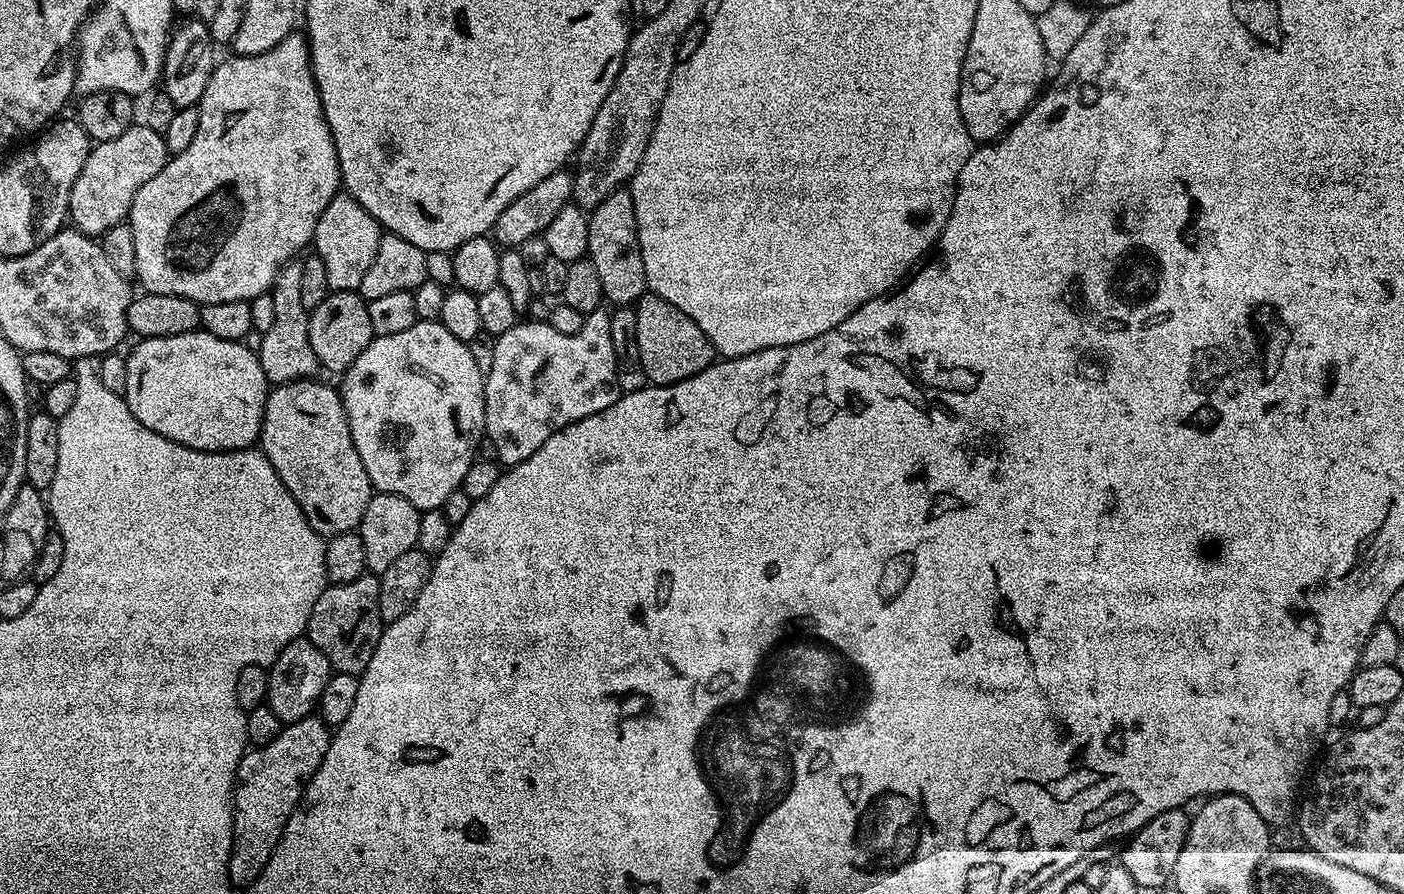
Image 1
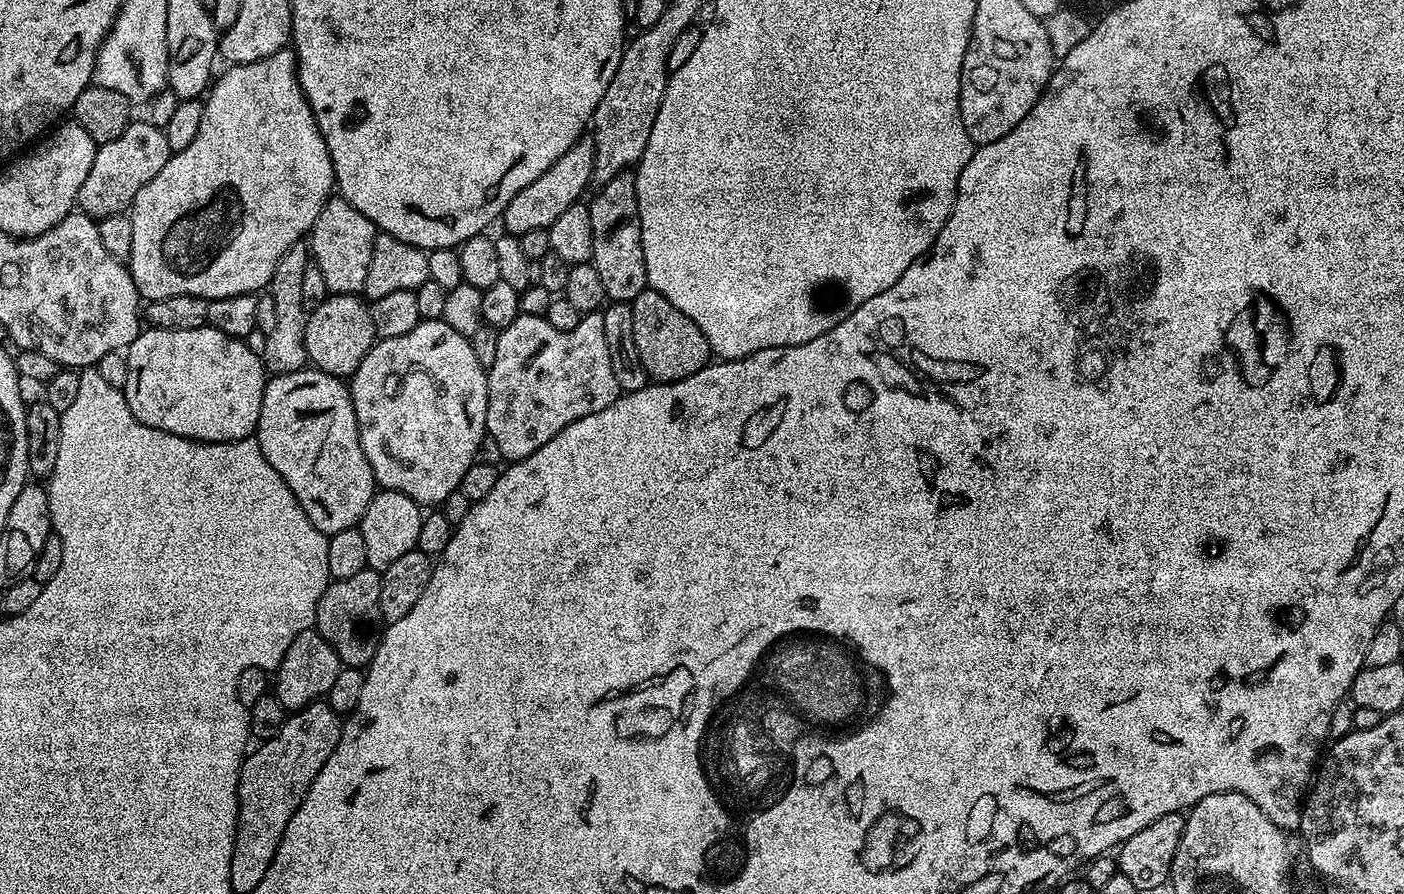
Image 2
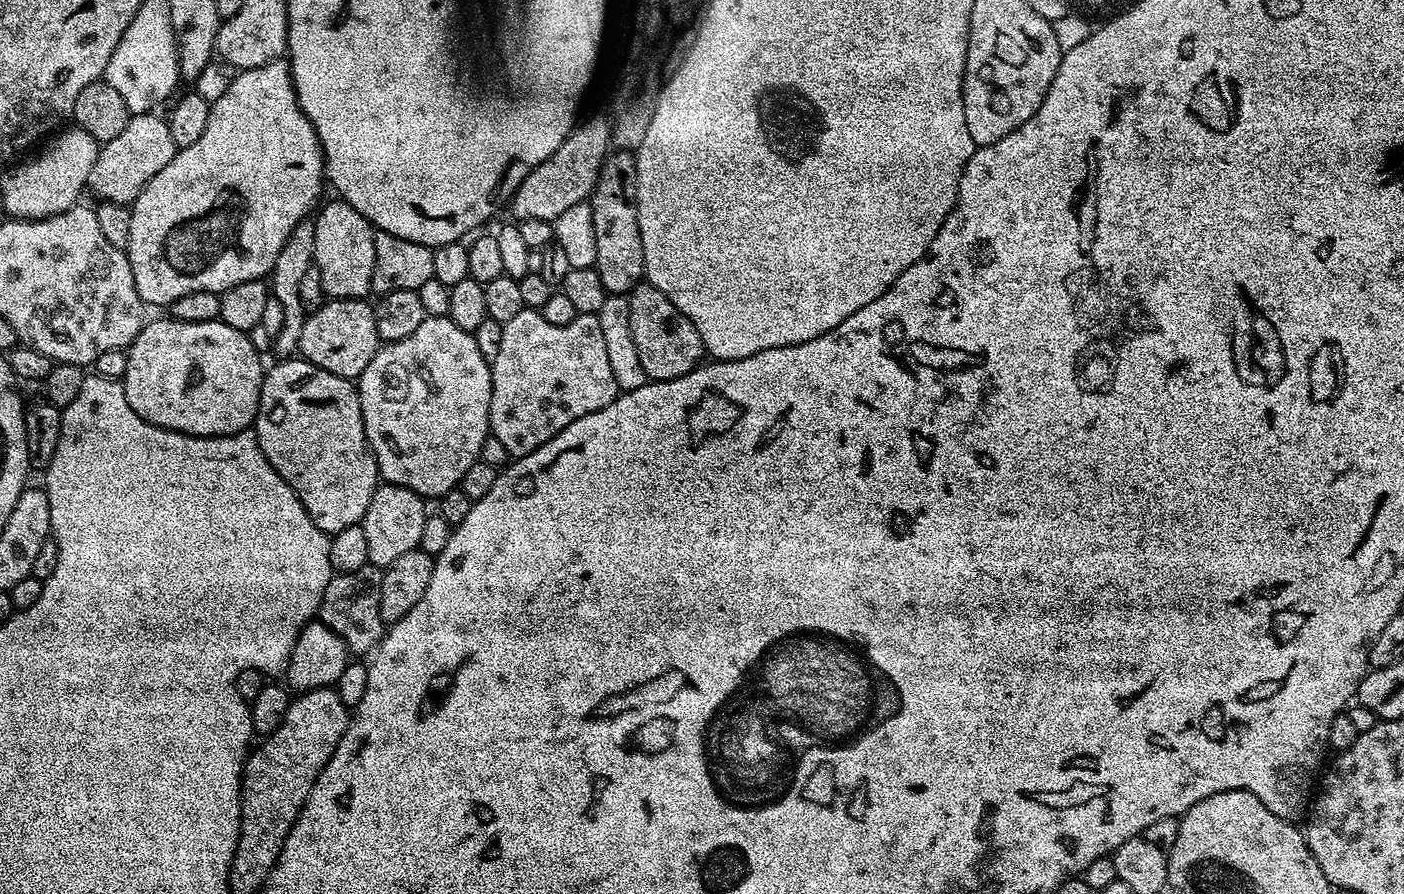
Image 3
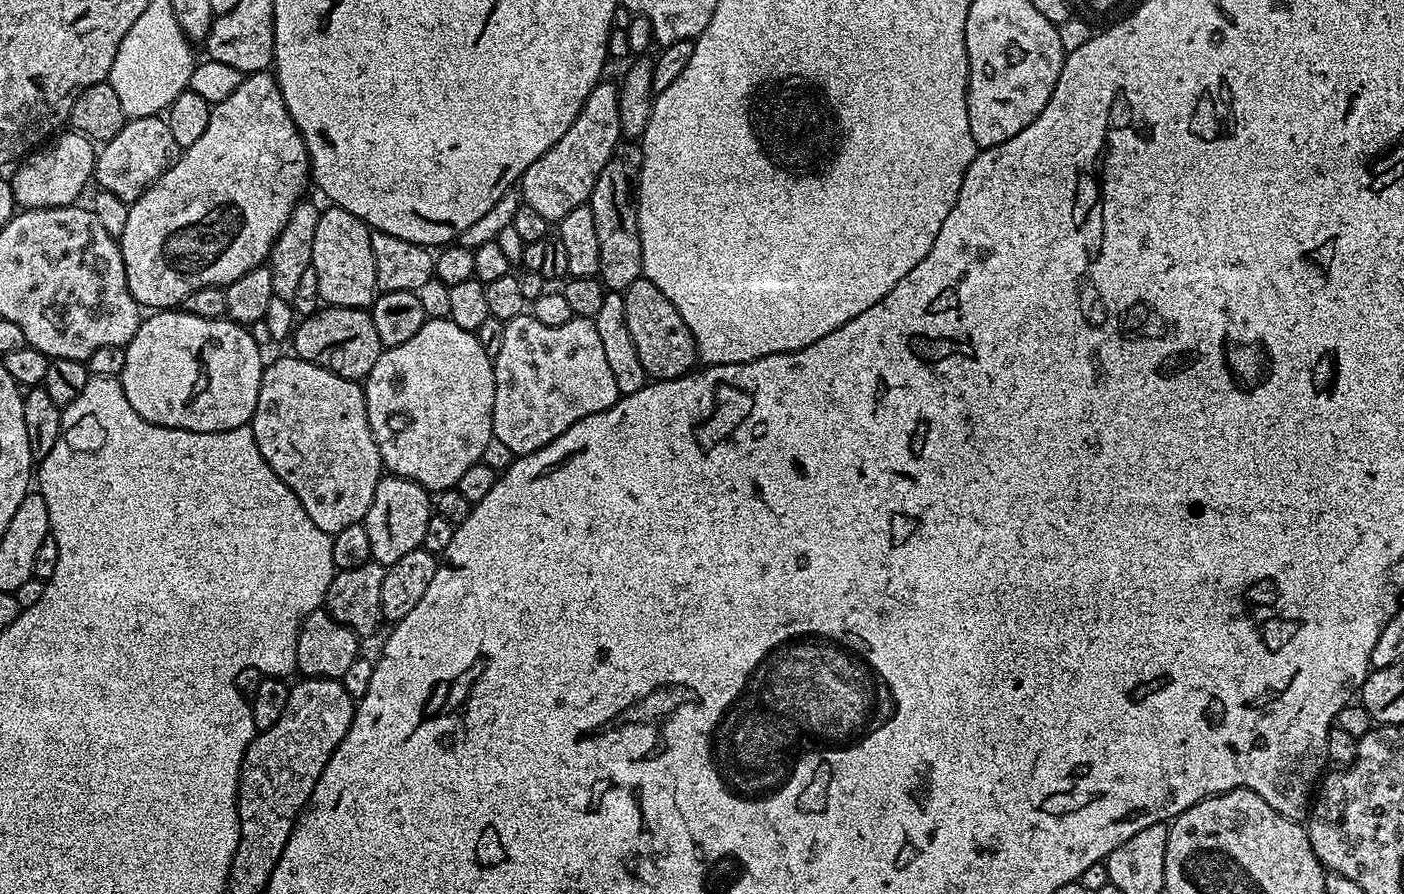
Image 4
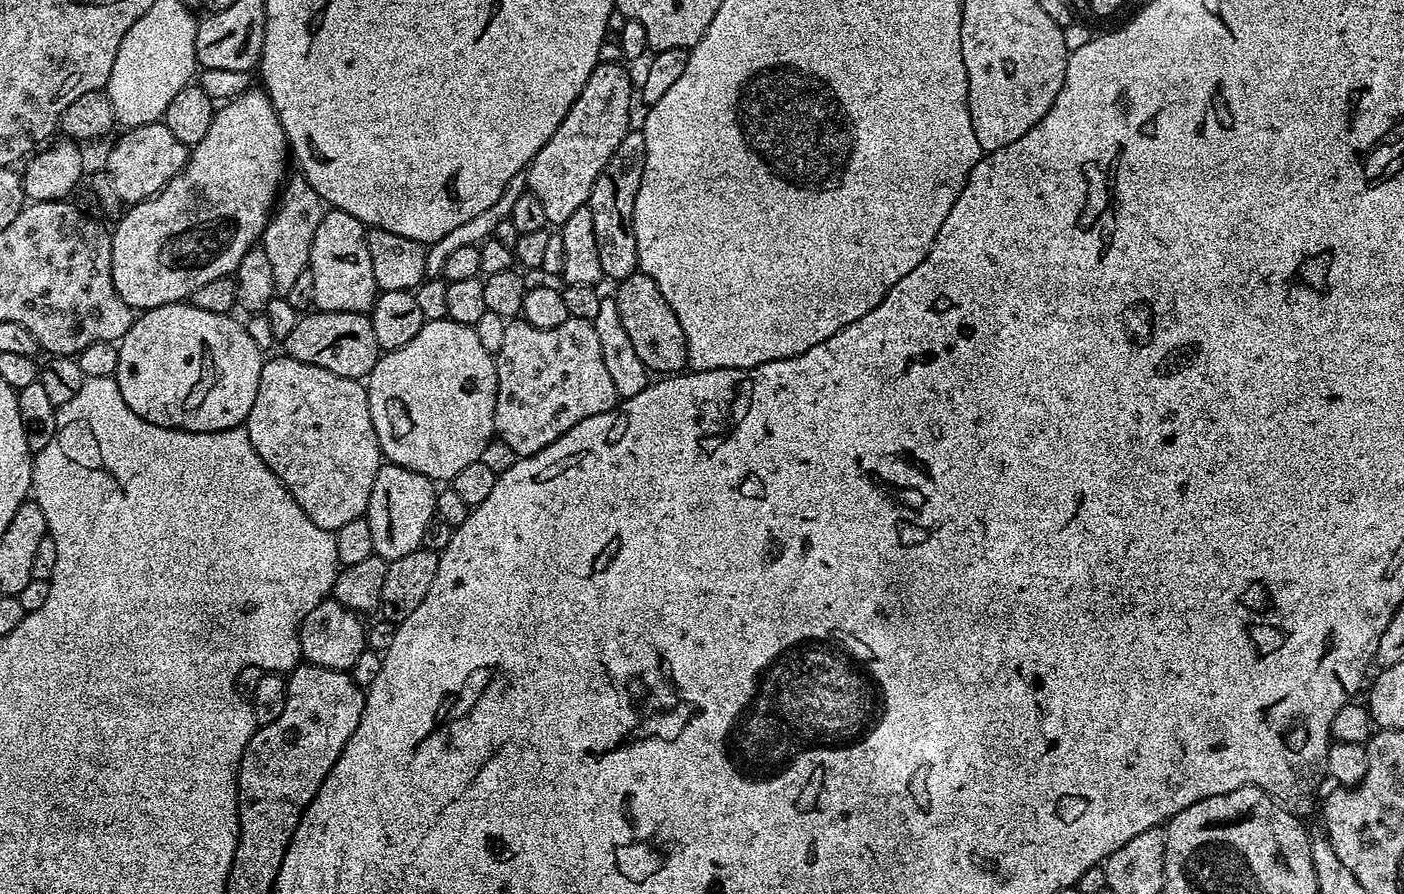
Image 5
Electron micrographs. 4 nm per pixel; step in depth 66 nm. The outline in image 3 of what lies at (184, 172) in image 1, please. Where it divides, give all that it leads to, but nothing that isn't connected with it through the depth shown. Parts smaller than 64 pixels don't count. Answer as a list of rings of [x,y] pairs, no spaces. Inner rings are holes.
[[[281,58],[274,62],[266,62],[266,66],[257,68],[246,68],[237,71],[233,76],[236,77],[229,82],[228,89],[217,100],[211,101],[210,118],[206,122],[206,130],[202,134],[202,138],[198,138],[198,142],[194,142],[194,146],[186,146],[177,150],[174,158],[170,158],[170,162],[166,162],[166,166],[162,166],[162,170],[158,170],[158,174],[154,174],[154,178],[150,178],[150,182],[142,190],[142,194],[138,194],[138,198],[130,206],[132,217],[130,218],[130,238],[126,251],[130,270],[134,274],[134,286],[145,305],[171,306],[178,298],[182,298],[186,294],[194,294],[198,290],[219,294],[238,286],[240,282],[264,280],[278,262],[278,254],[282,254],[282,246],[286,246],[286,242],[291,238],[294,226],[309,219],[313,215],[314,209],[321,203],[320,191],[326,188],[324,155],[320,149],[314,126],[310,126],[306,114],[296,101],[296,91],[292,85],[292,71],[288,69],[287,59]]]

